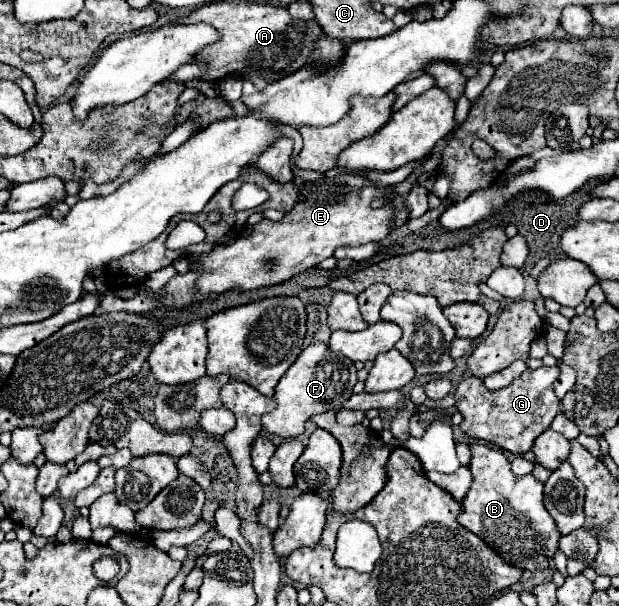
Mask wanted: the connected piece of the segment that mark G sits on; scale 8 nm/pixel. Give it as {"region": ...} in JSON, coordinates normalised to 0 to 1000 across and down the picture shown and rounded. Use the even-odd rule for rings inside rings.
{"region":[[[901,602],[850,609],[821,639],[801,645],[788,645],[779,625],[772,622],[753,622],[733,645],[737,672],[750,685],[750,695],[743,698],[750,718],[763,724],[792,728],[830,751],[856,744],[863,724],[872,715],[879,715],[889,705],[898,682],[905,682],[905,658],[895,649],[895,629],[901,625],[901,619],[905,619]]]}

